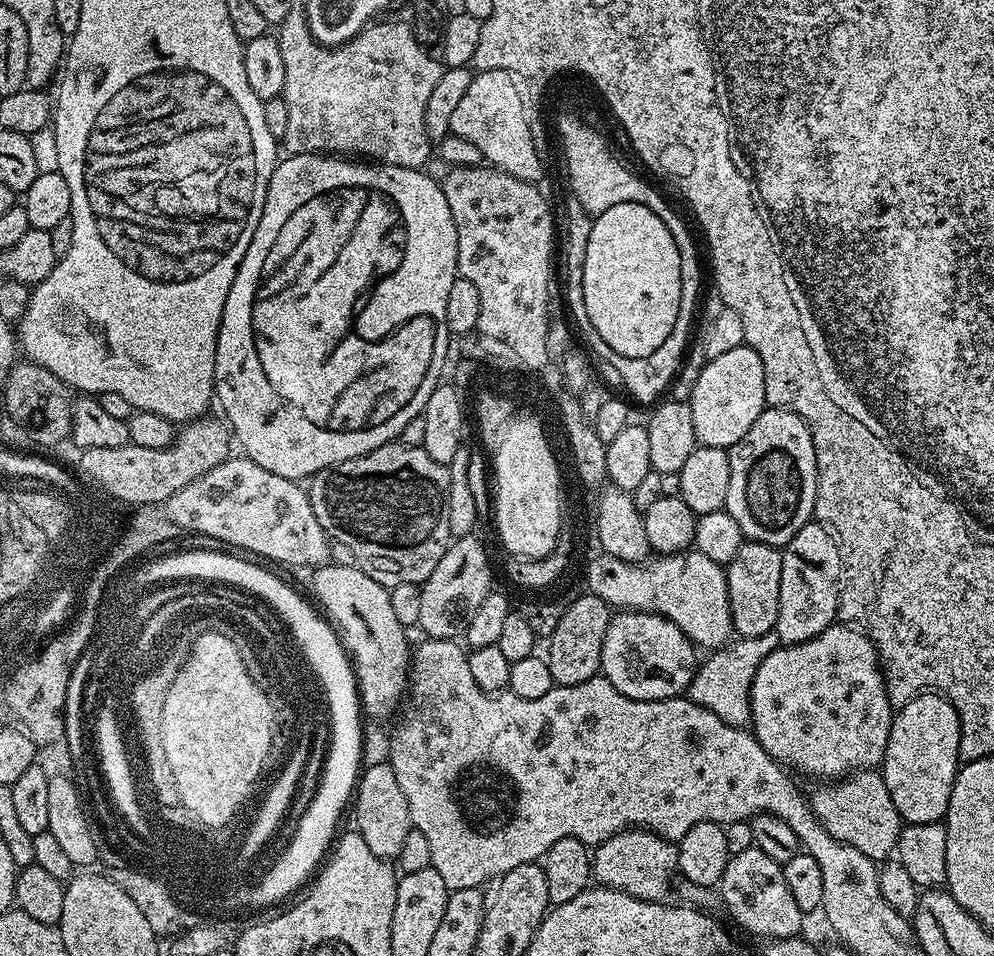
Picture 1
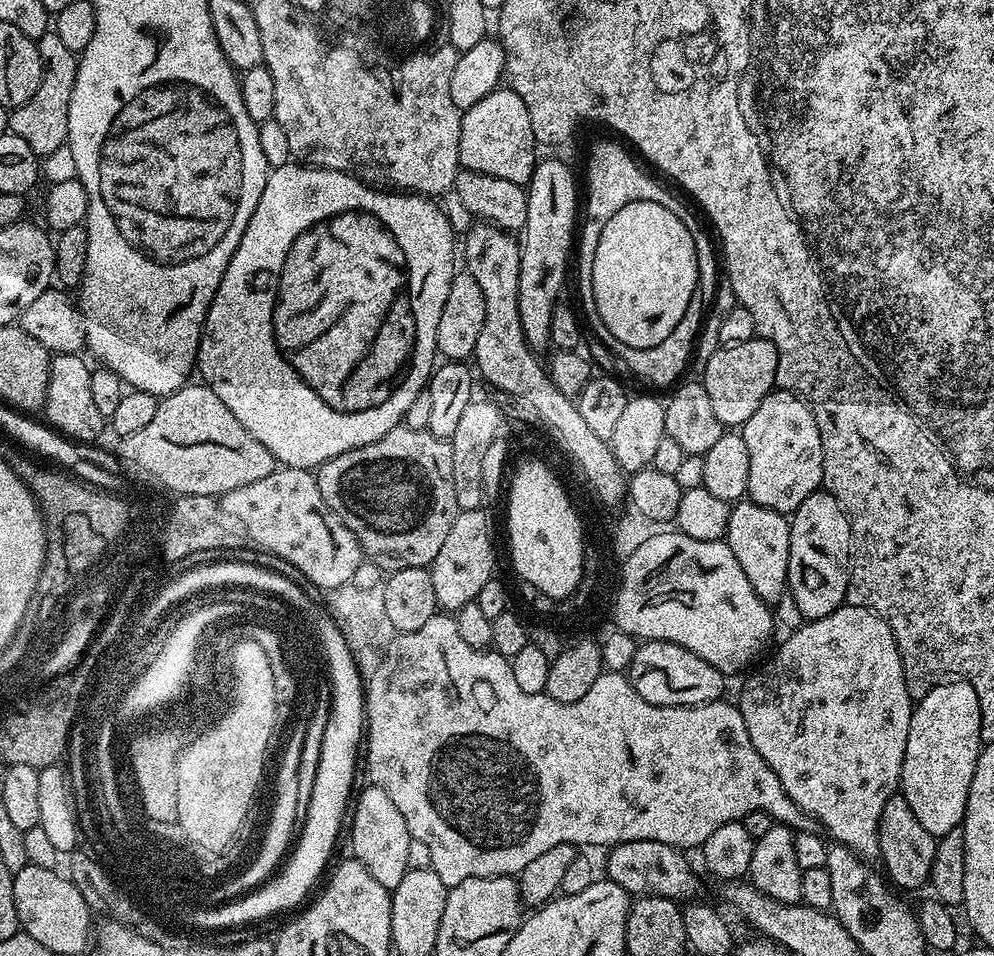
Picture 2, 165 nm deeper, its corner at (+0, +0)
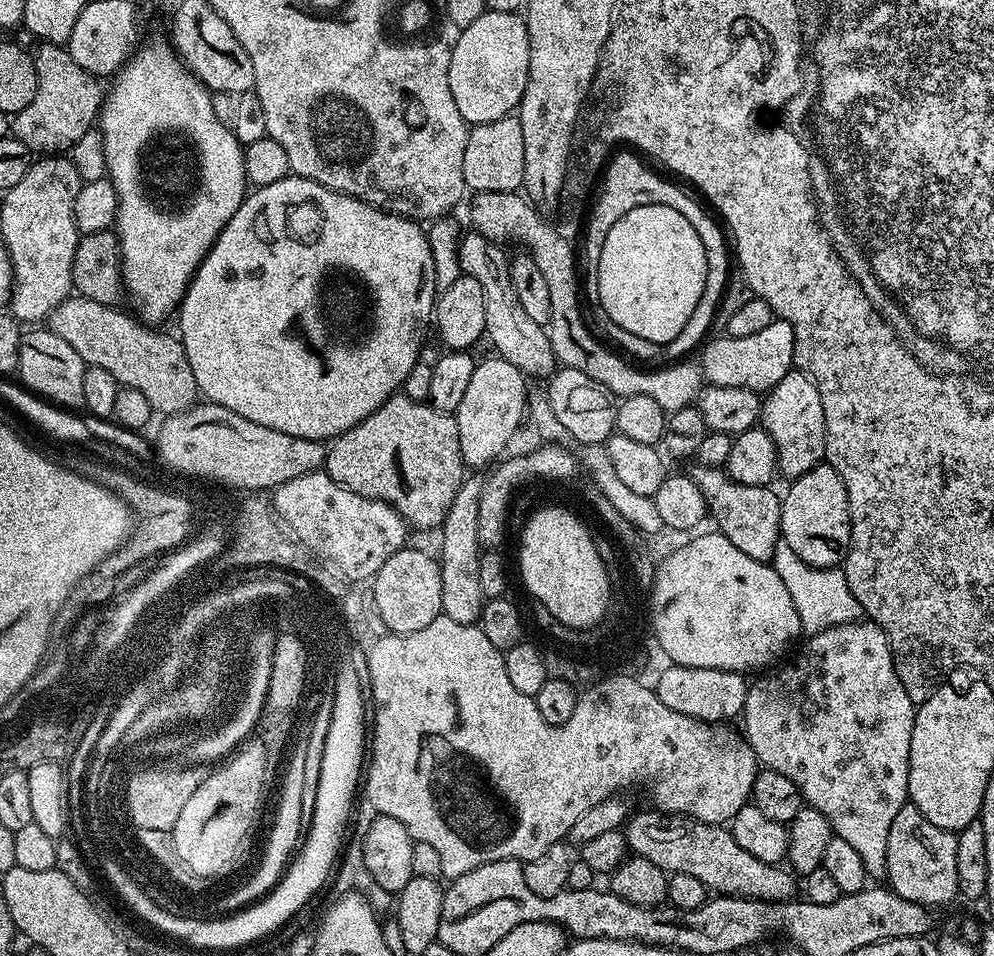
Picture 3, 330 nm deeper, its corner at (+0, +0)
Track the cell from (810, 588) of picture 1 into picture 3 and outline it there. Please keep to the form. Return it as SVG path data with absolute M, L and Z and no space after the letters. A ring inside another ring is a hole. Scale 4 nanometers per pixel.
M821 462L787 486L788 493L783 493L780 501L782 543L790 546L790 550L794 550L794 554L798 554L798 558L802 558L802 562L806 562L812 568L834 568L843 565L852 541L852 519L848 509L846 486L838 470L831 468L827 462Z

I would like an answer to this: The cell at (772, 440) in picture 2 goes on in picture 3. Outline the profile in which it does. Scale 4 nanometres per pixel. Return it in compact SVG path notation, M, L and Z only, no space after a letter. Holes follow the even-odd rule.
M793 370L763 397L759 427L765 428L776 447L776 467L789 481L806 474L825 459L826 422L822 414L822 398L818 386L805 372Z

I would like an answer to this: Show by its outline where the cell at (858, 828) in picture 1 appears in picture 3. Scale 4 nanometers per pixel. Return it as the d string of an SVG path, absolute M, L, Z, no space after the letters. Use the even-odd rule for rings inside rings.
M911 802L904 804L894 822L890 822L890 838L886 841L887 887L906 898L906 902L918 902L929 910L957 899L960 887L956 838L957 833L934 826Z

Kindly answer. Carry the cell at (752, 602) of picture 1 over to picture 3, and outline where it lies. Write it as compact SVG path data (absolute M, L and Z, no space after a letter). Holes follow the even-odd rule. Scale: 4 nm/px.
M696 466L690 472L693 482L702 490L706 498L708 516L716 519L715 527L719 533L738 546L749 558L771 561L774 550L782 543L780 534L780 501L768 486L742 486L728 476L724 468Z

